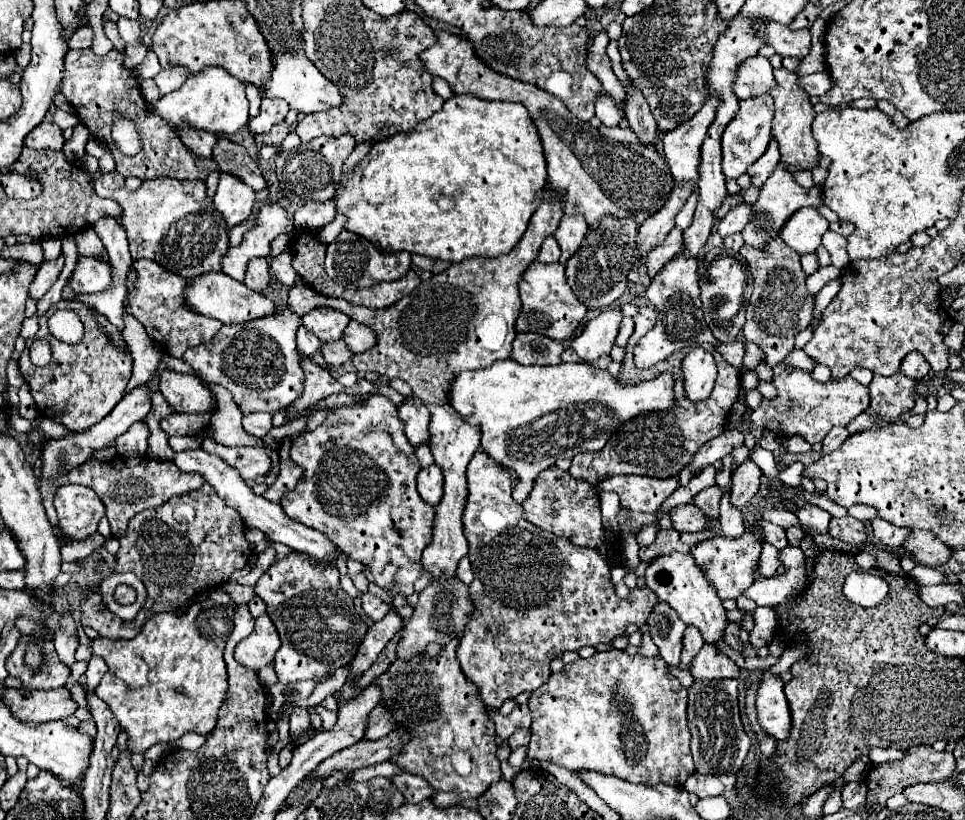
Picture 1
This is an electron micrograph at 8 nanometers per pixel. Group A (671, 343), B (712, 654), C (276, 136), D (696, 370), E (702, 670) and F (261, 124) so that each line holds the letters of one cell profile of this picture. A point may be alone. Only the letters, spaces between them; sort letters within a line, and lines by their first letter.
A
B E
C
D
F

